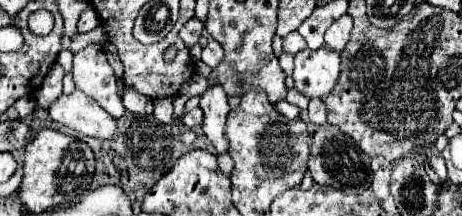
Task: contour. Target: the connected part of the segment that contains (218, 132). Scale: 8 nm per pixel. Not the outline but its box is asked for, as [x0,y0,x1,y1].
[200,86,230,154]

